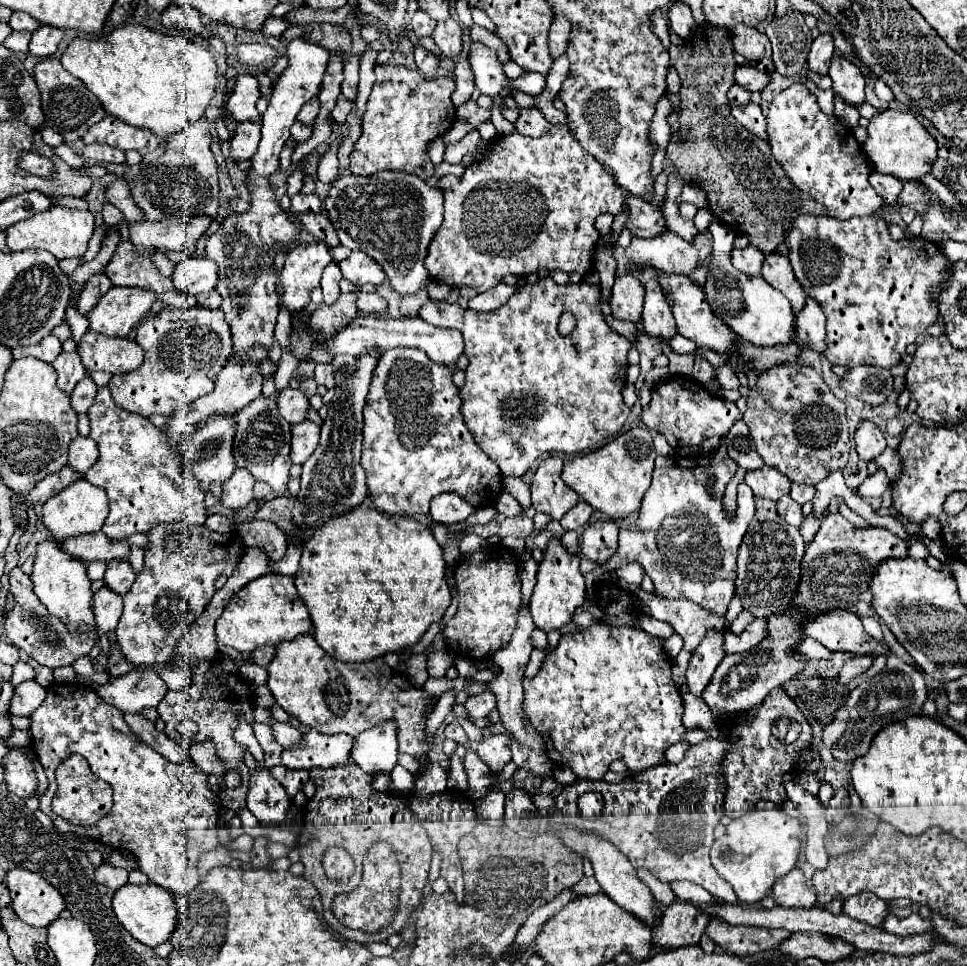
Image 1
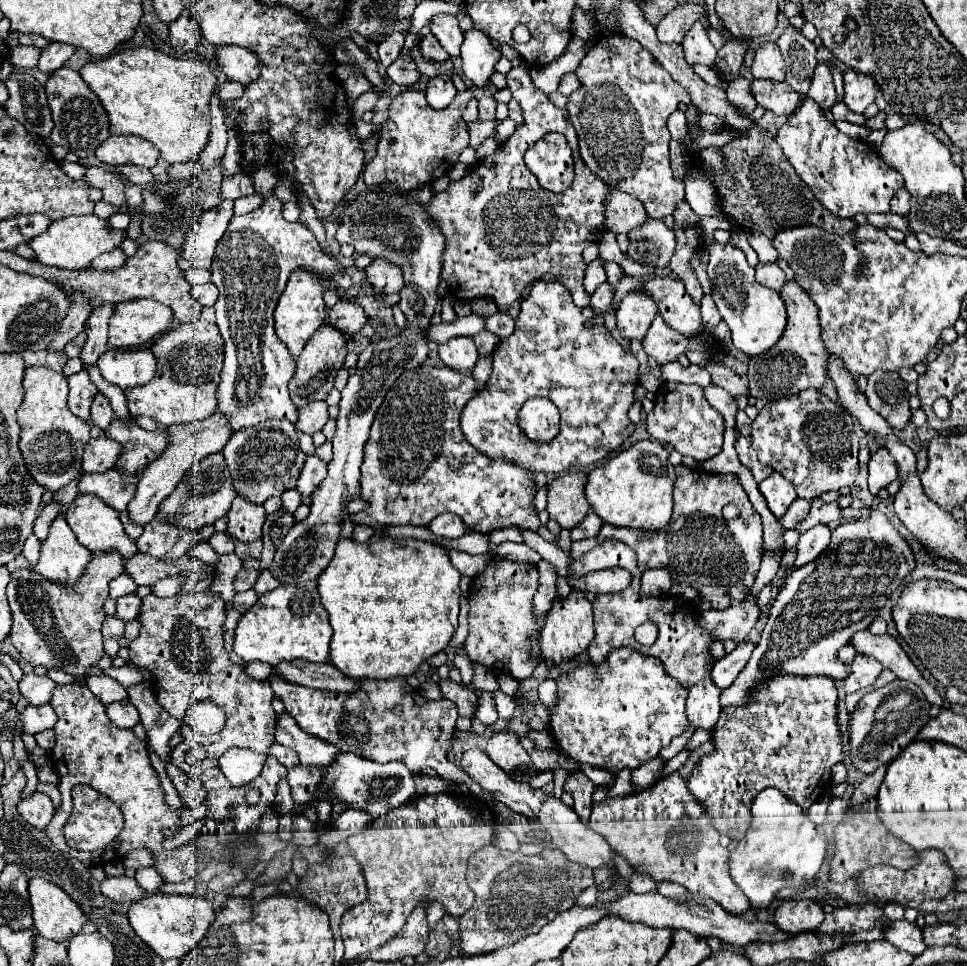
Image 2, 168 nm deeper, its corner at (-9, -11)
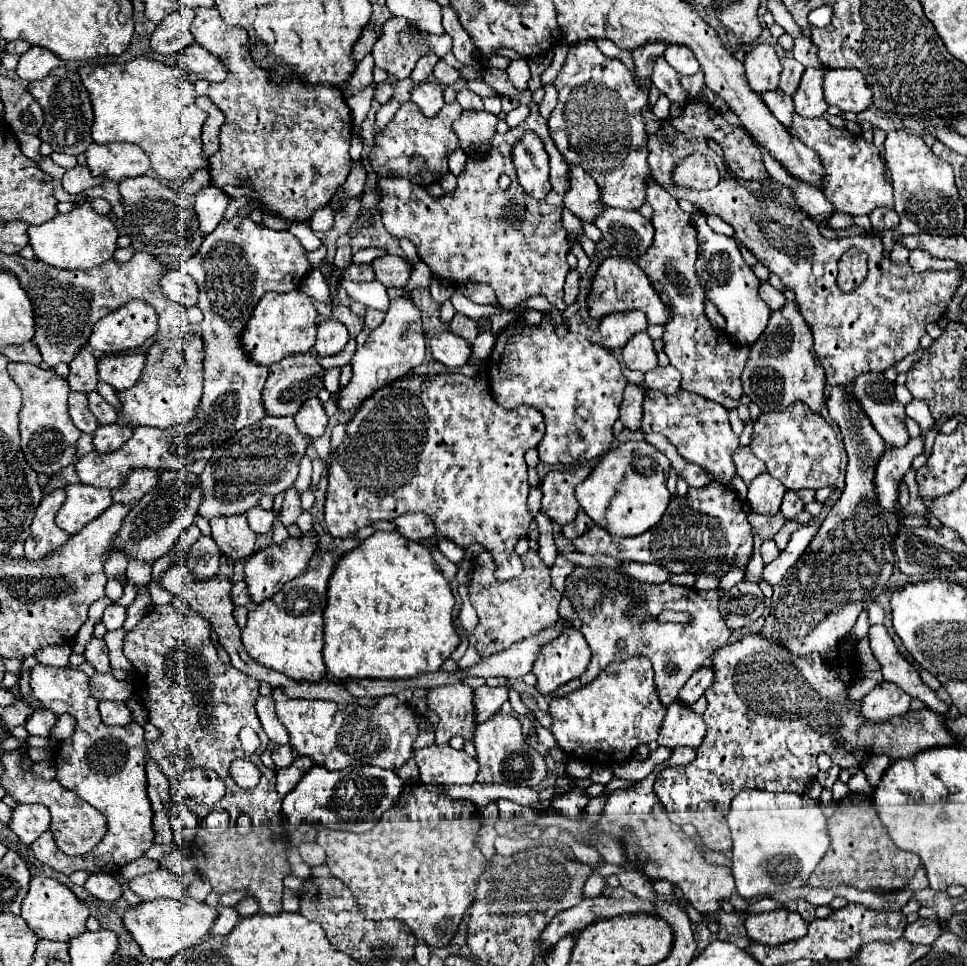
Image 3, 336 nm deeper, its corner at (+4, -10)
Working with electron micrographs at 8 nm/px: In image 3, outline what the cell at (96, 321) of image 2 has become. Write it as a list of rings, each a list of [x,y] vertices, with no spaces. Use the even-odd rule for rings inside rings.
[[[89,347],[81,349],[79,355],[75,357],[75,361],[69,363],[71,373],[67,377],[71,391],[79,391],[79,393],[91,393],[95,391],[97,385],[97,361],[93,357],[93,353],[89,351]]]

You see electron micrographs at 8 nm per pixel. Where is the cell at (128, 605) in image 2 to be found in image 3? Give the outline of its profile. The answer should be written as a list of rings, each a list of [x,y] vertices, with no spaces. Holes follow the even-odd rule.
[[[115,603],[109,605],[109,607],[105,609],[101,621],[103,621],[103,625],[105,625],[109,631],[113,631],[113,629],[121,629],[123,623],[125,623],[125,607],[115,605]]]

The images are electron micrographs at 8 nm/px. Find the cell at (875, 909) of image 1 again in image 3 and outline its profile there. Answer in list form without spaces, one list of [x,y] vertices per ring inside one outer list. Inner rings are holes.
[[[917,919],[905,929],[903,939],[911,943],[921,943],[921,945],[933,945],[933,941],[941,935],[941,931],[943,927],[939,919]]]

